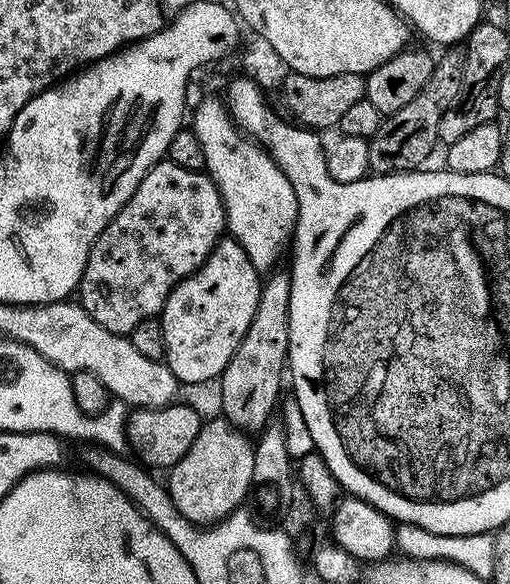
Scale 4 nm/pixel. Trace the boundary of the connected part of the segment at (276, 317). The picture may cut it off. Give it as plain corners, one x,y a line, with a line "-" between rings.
276,269
263,280
258,297
258,309
254,309
254,321
250,321
250,329
246,329
246,337
242,337
242,345
230,357
226,369
218,377
220,383
220,407
223,418
228,419
239,431
260,433
273,418
272,410
277,410
281,402
280,382
286,379
288,362
288,342
290,341
290,285
291,274
287,270

